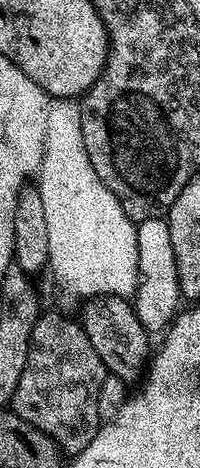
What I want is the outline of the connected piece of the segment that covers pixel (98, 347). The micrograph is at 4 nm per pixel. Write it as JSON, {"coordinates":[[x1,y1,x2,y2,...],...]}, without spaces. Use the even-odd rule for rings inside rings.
{"coordinates":[[97,295,96,298,87,300,81,307,84,308,81,309,80,315,78,314,78,322,86,337,90,337,90,345,94,345,94,353,102,357,105,372,109,375,117,375,125,384,139,384,150,362,150,347,148,351,150,335,138,321,135,306,129,300,120,299,116,295]]}

